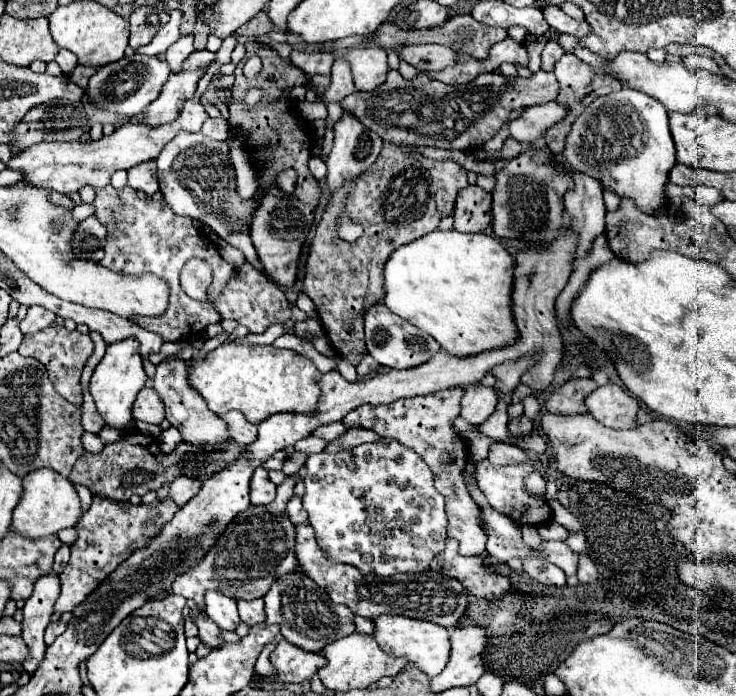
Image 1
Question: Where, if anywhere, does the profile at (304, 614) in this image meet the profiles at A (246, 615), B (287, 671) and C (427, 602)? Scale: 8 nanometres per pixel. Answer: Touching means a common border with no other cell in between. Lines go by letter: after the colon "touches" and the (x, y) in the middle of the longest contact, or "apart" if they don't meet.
A: touches (263, 608)
B: touches (298, 645)
C: touches (327, 593)

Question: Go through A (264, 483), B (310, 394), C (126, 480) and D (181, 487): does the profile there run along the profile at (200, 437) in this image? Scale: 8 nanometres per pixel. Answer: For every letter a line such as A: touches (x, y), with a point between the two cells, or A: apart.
A: apart
B: touches (199, 392)
C: touches (205, 445)
D: apart

